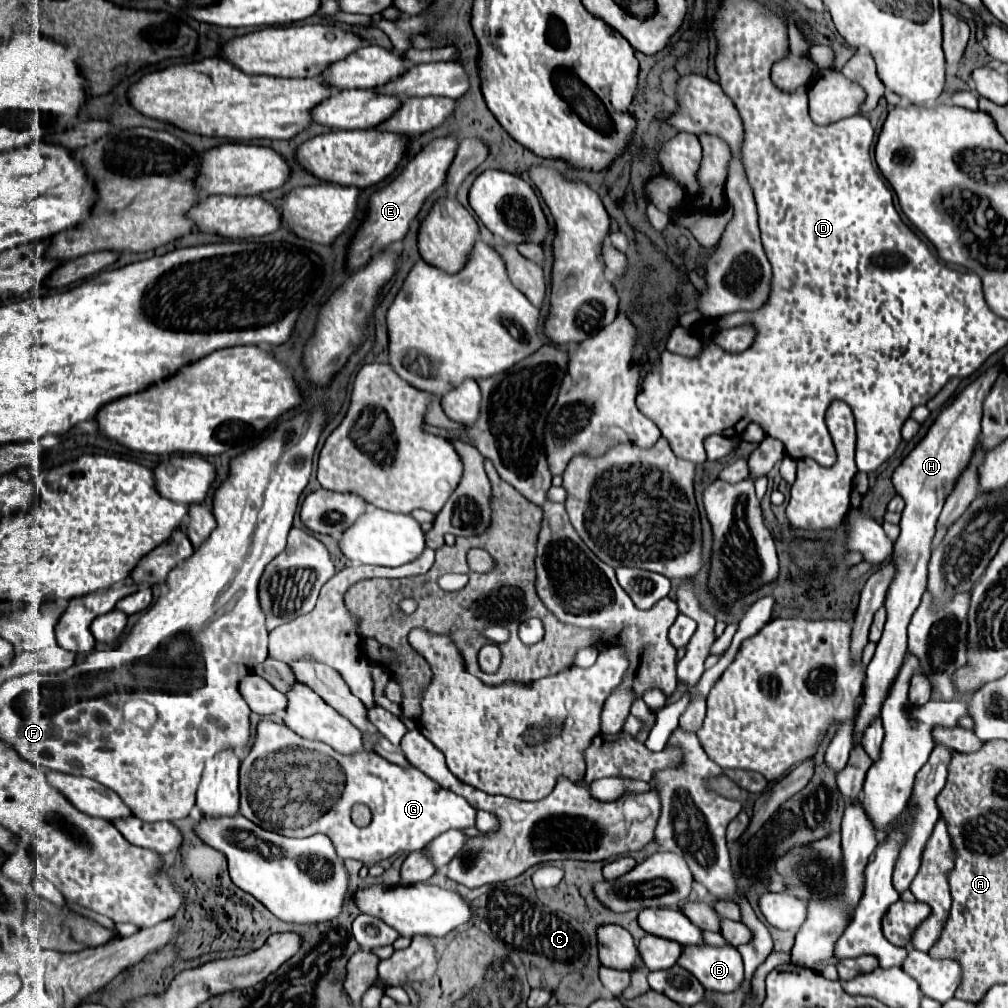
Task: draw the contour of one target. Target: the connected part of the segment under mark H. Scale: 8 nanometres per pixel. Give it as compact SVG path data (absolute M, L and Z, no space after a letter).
M993 367L987 373L983 373L981 377L977 377L969 387L965 387L953 399L953 403L941 411L941 415L935 419L935 423L931 425L927 435L921 439L921 443L903 459L903 463L893 473L895 491L905 501L905 509L901 513L901 523L899 523L901 535L893 547L893 561L897 565L897 573L895 573L895 579L885 599L885 607L887 607L885 631L883 631L881 641L877 643L875 657L867 665L863 703L853 723L853 743L855 745L861 745L865 727L869 727L875 719L879 719L881 705L885 697L889 695L893 679L897 677L903 665L903 659L907 655L907 625L911 621L913 611L921 603L923 591L927 589L927 563L931 557L931 539L935 535L935 521L945 505L945 499L955 489L957 479L969 467L975 455L979 435L981 435L981 427L979 427L981 405L997 373L999 373L999 367Z

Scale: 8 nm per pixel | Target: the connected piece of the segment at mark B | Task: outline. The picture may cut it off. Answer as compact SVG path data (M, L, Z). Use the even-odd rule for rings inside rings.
M687 945L677 961L713 993L733 993L743 983L743 961L735 947Z

